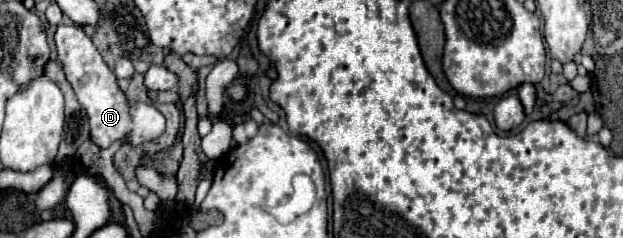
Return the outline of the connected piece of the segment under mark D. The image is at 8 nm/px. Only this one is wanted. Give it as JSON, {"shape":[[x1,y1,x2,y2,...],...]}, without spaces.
{"shape":[[60,24,56,30,56,46,60,62,64,64,64,72,68,82,72,84,78,102,88,114,90,120,90,140,100,148,108,148,114,140,128,136,132,146,140,146,158,138,164,132,164,116,150,104,130,104,124,92,116,84,114,72,106,66,100,52,92,44,92,40,78,26]]}

